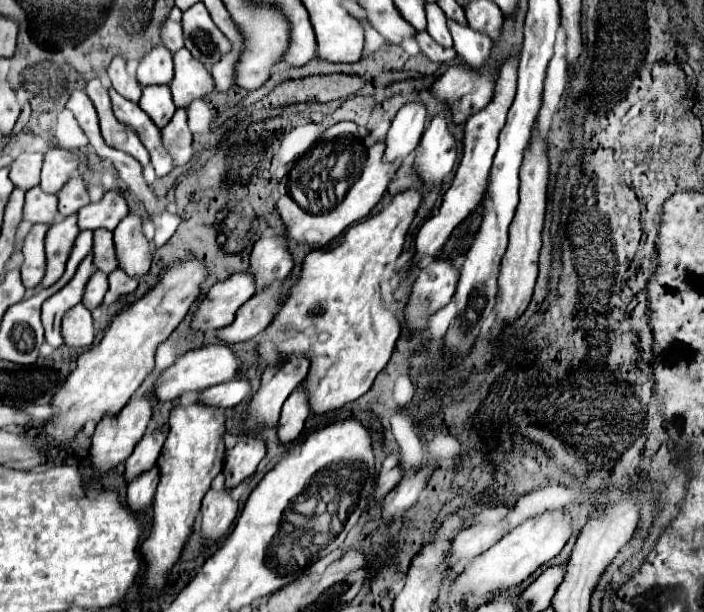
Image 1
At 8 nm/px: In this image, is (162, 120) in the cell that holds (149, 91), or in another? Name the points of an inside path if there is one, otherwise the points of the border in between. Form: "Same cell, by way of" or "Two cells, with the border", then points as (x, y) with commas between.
Same cell, by way of (160, 121)

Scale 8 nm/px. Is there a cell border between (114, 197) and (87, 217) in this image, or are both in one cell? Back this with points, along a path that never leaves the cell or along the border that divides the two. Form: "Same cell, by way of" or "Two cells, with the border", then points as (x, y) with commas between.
Same cell, by way of (101, 209)

